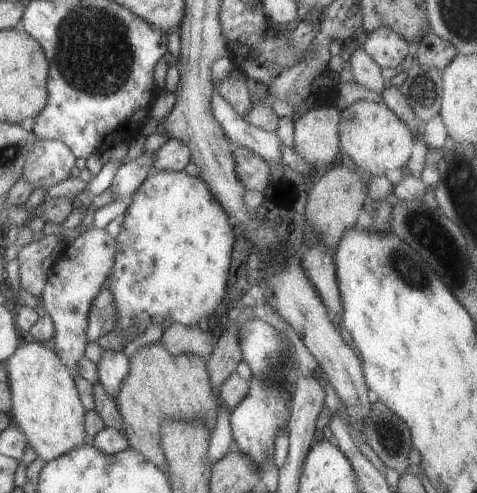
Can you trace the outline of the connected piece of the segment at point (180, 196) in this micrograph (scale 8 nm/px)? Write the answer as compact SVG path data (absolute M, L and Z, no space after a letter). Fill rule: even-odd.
M153 169L148 178L134 190L134 194L129 198L128 208L125 212L125 221L123 222L121 233L116 237L118 250L116 251L113 271L108 280L107 287L110 288L114 296L114 306L118 310L118 322L116 322L116 331L128 332L139 326L142 333L151 326L151 324L160 324L163 329L167 329L173 322L184 324L184 326L205 325L208 316L216 312L220 306L224 292L226 292L226 278L230 272L230 262L232 262L232 244L234 244L234 234L232 234L232 224L229 216L226 214L222 204L214 198L210 192L210 186L202 180L200 176L191 176L186 171L174 170L155 170Z

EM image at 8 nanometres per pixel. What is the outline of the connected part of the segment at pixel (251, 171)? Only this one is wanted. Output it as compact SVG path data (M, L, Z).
M234 146L234 164L238 180L247 191L263 192L270 184L270 165L248 147Z

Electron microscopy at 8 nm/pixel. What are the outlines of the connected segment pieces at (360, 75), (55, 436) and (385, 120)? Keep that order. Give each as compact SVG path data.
M362 46L356 48L351 54L346 66L352 70L353 76L360 86L366 86L378 93L384 90L387 83L382 77L381 68L373 58L370 58Z
M29 338L21 340L14 354L6 360L6 374L8 374L10 394L12 394L12 421L24 431L37 456L48 462L70 452L70 450L74 450L74 448L78 448L78 446L82 446L84 442L91 442L88 434L86 434L86 426L84 426L86 424L84 422L86 410L80 402L72 372L51 348Z
M357 100L340 112L338 124L342 152L348 154L356 166L373 176L384 176L389 170L408 172L408 160L414 148L413 134L386 103Z

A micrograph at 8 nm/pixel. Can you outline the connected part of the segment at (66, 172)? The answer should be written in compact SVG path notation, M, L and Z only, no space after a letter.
M37 136L28 152L22 177L34 184L36 190L48 189L75 174L76 159L72 150L61 141Z

